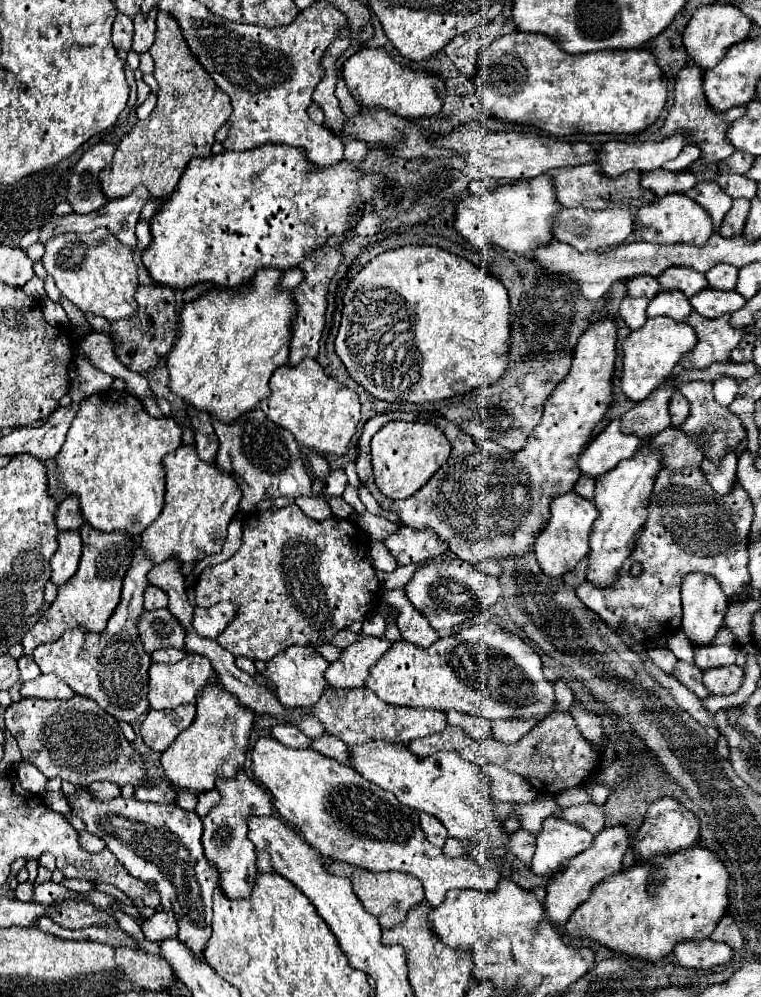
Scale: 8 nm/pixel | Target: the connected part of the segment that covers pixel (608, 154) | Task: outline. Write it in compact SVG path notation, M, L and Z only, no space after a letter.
M673 135L661 143L621 143L611 141L599 151L599 171L607 177L619 177L625 171L653 171L665 161L675 159L685 145L683 135Z

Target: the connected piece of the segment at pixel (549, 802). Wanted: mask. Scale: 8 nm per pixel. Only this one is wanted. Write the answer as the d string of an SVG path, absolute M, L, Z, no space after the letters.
M549 795L545 797L545 801L533 801L533 803L521 803L515 805L513 813L521 815L521 827L531 831L533 835L537 835L541 829L541 823L545 817L555 817L561 813L561 807L555 803L555 799Z

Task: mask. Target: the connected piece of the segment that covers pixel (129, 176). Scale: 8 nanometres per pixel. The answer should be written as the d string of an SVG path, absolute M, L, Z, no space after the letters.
M165 11L157 13L157 31L155 31L155 43L149 49L153 61L155 61L155 79L159 83L159 95L157 95L157 105L153 113L145 119L139 121L133 131L119 143L111 165L107 165L101 173L101 189L109 199L119 199L129 195L137 185L145 185L151 193L153 199L167 201L171 193L175 191L175 185L179 183L179 177L183 175L187 163L193 157L209 157L211 155L211 145L215 141L215 131L227 123L231 115L231 103L227 93L219 91L217 83L207 75L203 65L191 55L191 49L187 47L187 41L183 39L183 31L179 31L179 25L175 23L173 15L167 15Z

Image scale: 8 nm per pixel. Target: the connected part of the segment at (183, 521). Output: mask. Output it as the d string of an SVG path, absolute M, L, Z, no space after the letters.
M181 445L177 451L163 459L165 465L165 507L157 521L153 521L139 537L145 555L157 565L177 557L179 563L197 563L207 555L219 553L227 525L237 513L241 501L241 489L231 475L219 471L217 465L209 465L197 457L193 445Z

